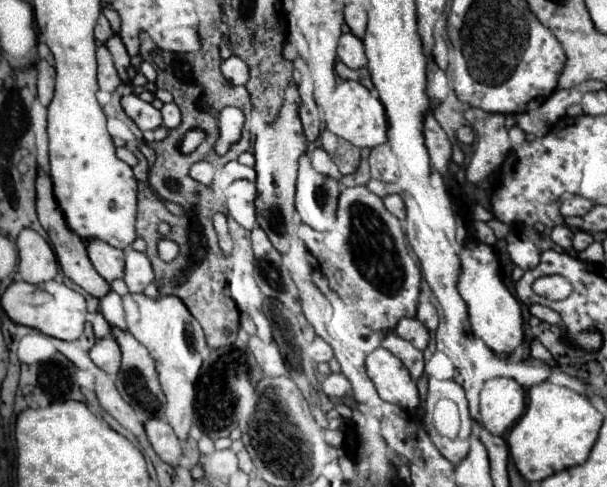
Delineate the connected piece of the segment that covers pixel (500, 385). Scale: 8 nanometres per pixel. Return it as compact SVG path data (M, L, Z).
M491 378L481 390L481 420L483 426L503 436L525 410L525 390L513 378Z

